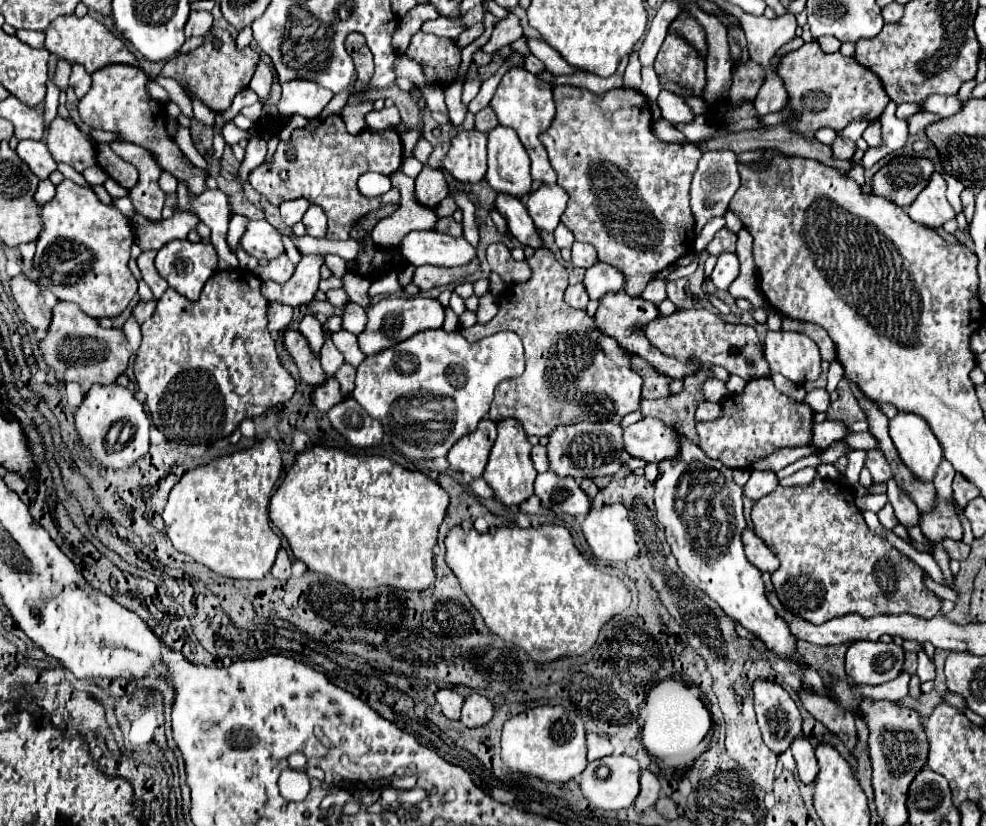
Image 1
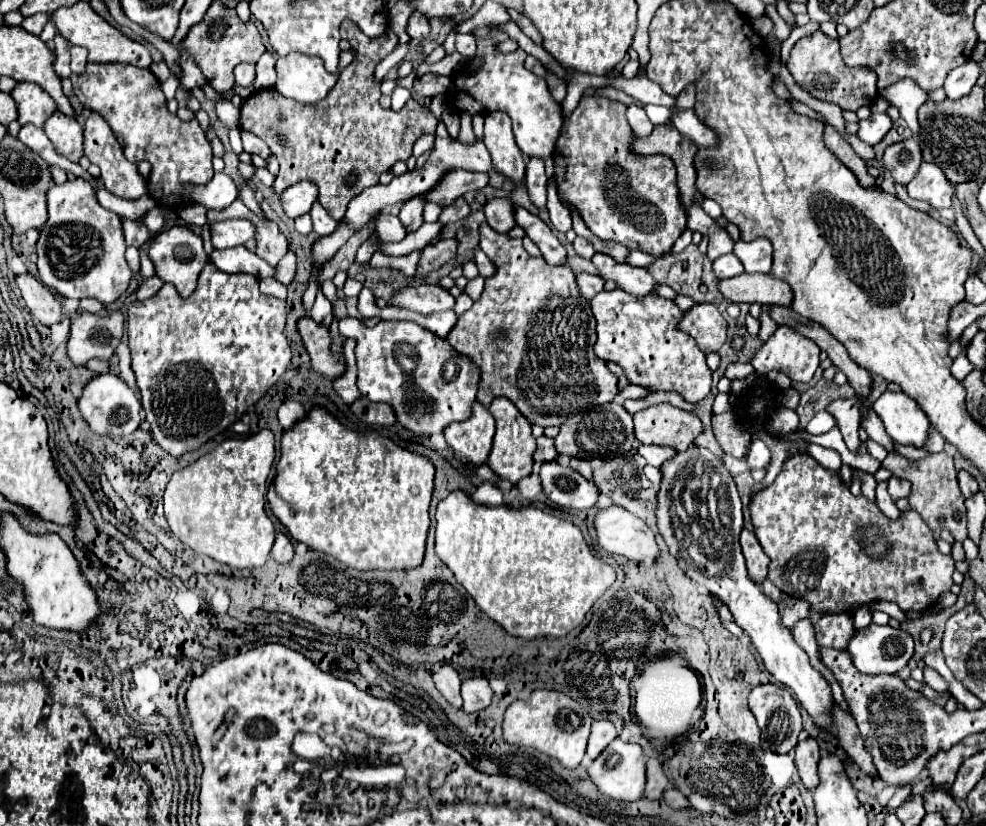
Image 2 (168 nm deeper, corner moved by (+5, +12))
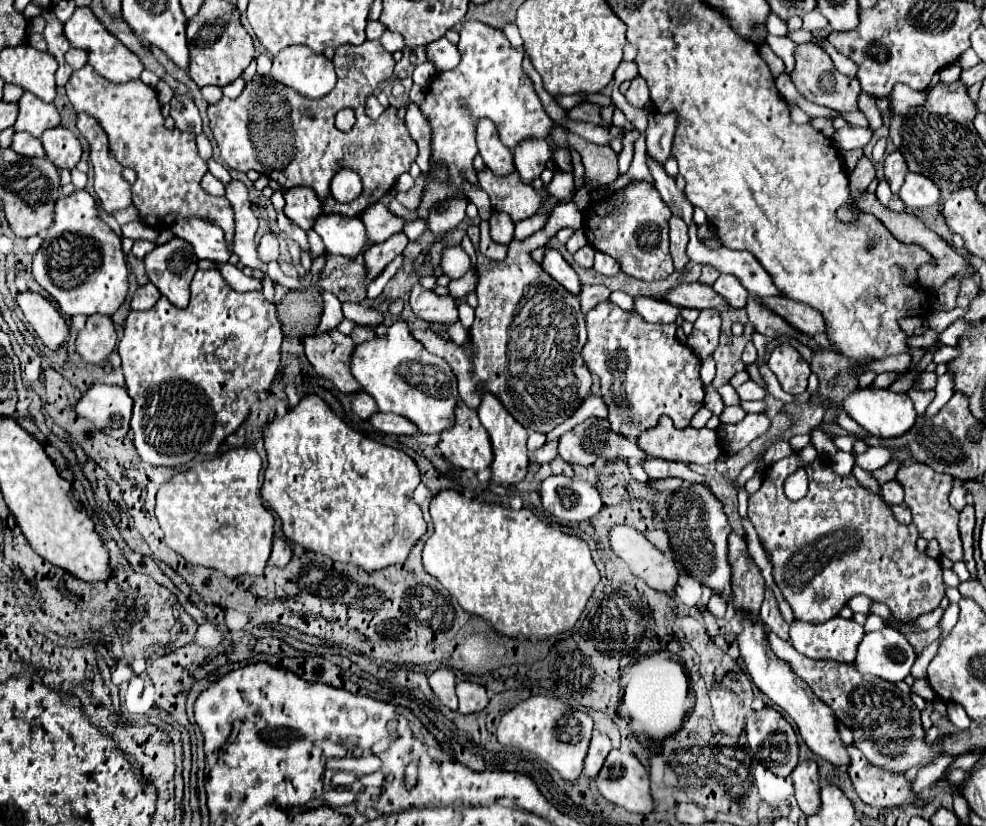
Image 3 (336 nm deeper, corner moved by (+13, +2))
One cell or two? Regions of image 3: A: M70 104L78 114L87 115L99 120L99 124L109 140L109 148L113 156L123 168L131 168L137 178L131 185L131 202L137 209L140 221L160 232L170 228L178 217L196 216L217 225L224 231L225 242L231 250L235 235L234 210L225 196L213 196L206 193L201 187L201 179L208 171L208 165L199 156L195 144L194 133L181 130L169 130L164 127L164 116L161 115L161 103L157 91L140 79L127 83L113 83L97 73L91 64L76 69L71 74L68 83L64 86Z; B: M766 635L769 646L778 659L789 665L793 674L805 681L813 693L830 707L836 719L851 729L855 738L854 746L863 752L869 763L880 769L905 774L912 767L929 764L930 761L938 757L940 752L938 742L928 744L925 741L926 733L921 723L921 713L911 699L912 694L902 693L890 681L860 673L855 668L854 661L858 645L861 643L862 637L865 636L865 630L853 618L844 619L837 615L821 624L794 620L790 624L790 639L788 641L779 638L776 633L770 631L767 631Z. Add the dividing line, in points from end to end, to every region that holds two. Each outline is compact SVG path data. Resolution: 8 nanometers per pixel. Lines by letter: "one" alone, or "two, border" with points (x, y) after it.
A: one
B: two, border (788, 641), (797, 650), (810, 658), (830, 659), (853, 664)

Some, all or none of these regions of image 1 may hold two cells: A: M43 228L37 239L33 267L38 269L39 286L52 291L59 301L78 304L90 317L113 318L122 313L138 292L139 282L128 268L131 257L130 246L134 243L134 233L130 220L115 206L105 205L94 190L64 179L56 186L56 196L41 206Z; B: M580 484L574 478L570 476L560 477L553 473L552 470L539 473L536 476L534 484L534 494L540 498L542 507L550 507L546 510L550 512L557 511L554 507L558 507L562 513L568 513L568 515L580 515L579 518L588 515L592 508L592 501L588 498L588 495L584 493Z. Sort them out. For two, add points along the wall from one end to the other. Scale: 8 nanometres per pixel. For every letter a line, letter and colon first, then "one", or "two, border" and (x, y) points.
A: one
B: one

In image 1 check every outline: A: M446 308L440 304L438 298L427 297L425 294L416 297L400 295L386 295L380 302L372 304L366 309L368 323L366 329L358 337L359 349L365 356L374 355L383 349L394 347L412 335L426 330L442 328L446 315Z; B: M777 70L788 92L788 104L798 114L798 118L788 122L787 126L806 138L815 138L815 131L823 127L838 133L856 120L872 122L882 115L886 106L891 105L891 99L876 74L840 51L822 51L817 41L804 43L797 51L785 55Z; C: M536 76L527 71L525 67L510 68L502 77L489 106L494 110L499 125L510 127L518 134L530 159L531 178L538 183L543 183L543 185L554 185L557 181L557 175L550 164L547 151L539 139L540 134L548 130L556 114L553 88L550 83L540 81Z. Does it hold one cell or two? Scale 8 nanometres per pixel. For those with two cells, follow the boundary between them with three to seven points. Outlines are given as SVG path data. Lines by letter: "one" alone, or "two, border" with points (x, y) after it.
A: one
B: one
C: one

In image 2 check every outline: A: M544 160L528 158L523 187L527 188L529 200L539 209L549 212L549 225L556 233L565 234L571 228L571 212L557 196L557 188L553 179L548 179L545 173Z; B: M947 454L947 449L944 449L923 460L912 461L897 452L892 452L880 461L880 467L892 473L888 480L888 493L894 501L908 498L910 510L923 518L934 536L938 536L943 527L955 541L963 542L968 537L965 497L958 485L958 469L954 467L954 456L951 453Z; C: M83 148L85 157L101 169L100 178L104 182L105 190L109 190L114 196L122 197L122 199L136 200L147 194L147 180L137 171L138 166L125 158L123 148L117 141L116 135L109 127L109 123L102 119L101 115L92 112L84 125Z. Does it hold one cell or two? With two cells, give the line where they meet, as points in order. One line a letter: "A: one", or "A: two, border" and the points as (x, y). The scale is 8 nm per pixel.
A: two, border (548, 179), (546, 194), (546, 208)
B: two, border (892, 476), (899, 476), (910, 483), (911, 490), (908, 497)
C: one

